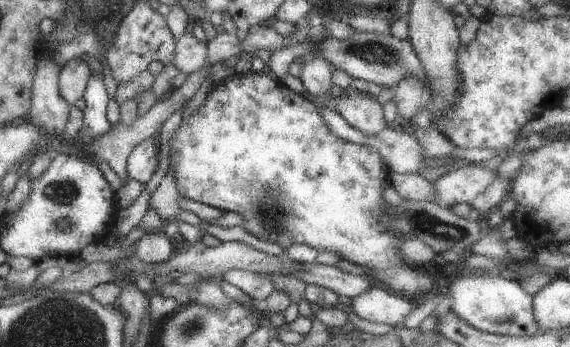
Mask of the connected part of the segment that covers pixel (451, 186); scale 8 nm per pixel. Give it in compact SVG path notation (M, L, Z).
M471 162L456 170L439 176L433 188L433 200L441 202L443 207L453 206L459 202L469 202L495 180L496 170Z

